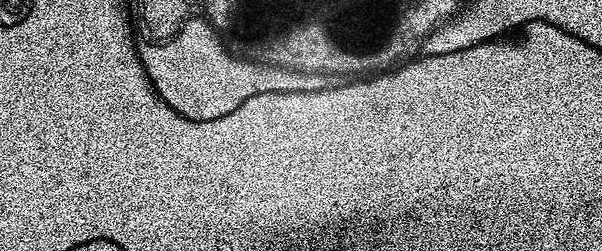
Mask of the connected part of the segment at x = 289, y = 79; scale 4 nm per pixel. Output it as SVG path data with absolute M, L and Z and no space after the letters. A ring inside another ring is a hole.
M212 27L184 30L166 39L170 46L166 46L166 86L162 86L162 90L174 90L172 109L182 110L194 118L216 118L220 108L244 104L244 100L266 91L275 94L316 92L326 89L332 82L328 74L304 74L255 64L242 56L233 58L227 43Z

